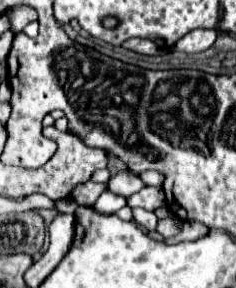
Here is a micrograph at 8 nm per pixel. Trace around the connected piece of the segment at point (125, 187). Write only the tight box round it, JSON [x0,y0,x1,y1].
[109,169,144,197]

